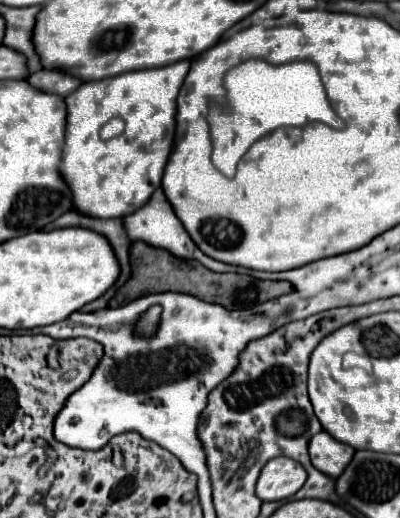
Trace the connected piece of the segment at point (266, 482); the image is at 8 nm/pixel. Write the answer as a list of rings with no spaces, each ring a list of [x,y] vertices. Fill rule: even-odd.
[[[290,457],[270,459],[258,479],[256,495],[262,501],[282,501],[292,497],[306,481],[304,467]]]

